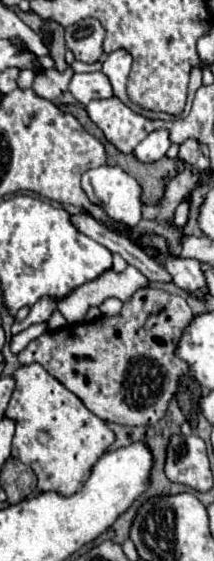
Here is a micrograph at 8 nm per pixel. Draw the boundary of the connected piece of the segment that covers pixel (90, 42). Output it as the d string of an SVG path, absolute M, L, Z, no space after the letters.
M85 19L65 29L65 43L77 61L95 63L103 53L105 29L97 19Z

